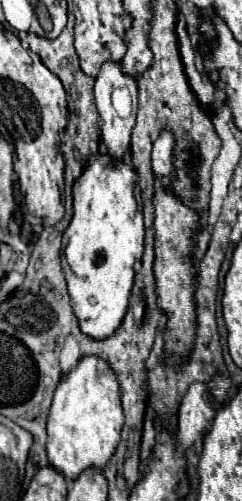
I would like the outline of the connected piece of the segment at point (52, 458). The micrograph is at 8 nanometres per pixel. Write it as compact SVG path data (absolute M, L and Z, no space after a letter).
M81 356L75 368L61 376L53 394L53 404L47 416L49 464L63 472L69 482L91 466L103 470L117 448L123 418L117 372L101 356Z

